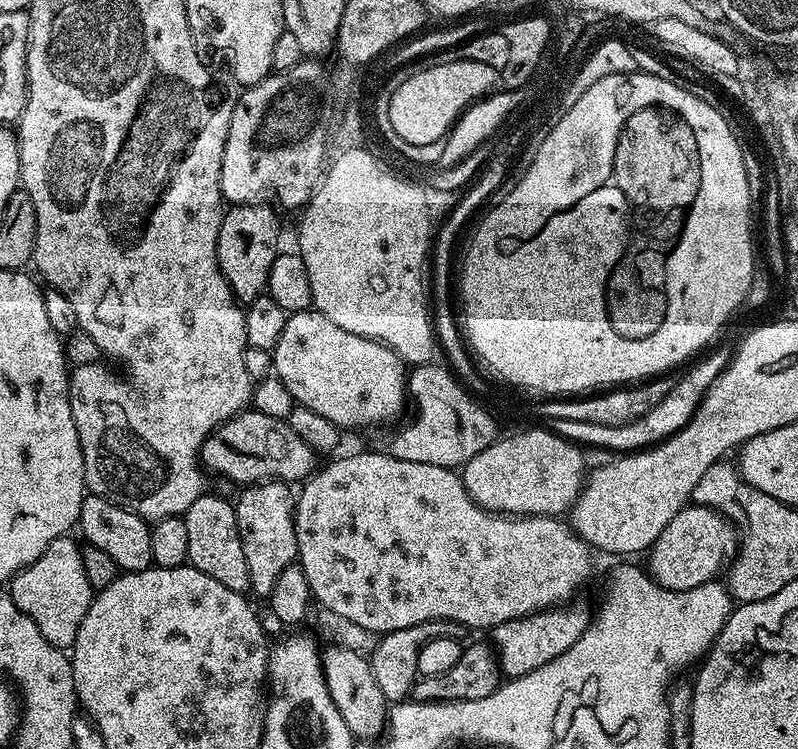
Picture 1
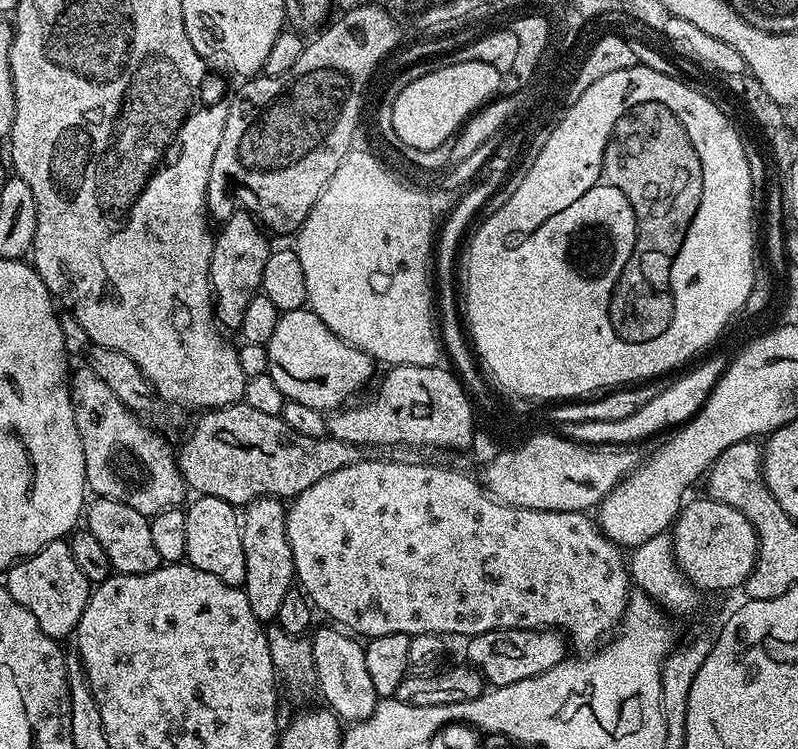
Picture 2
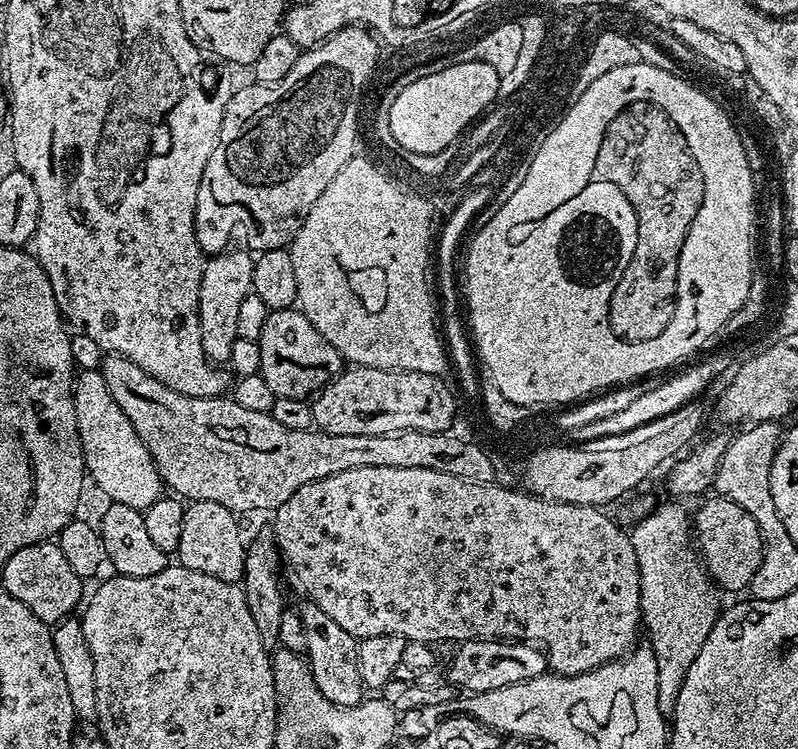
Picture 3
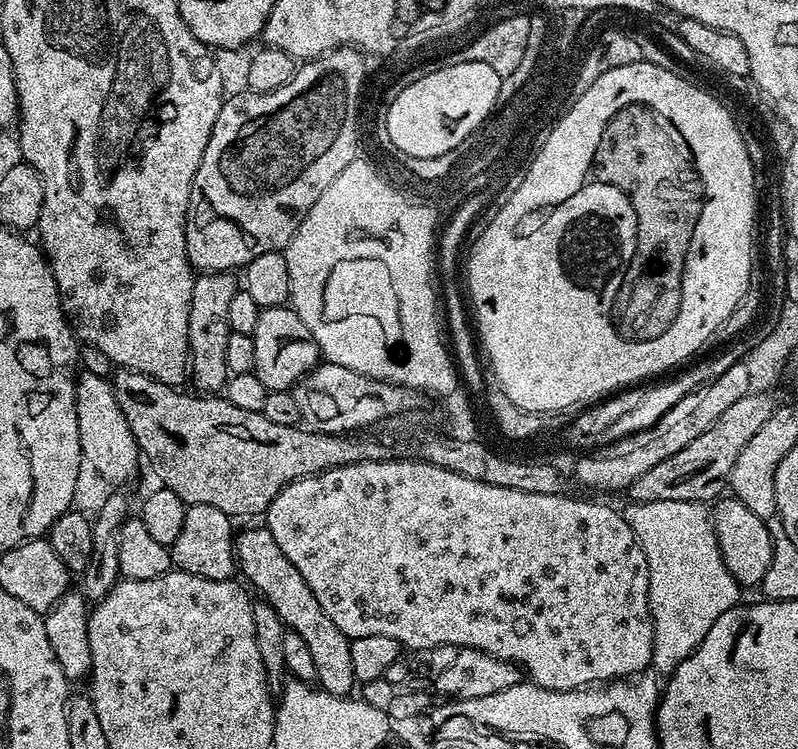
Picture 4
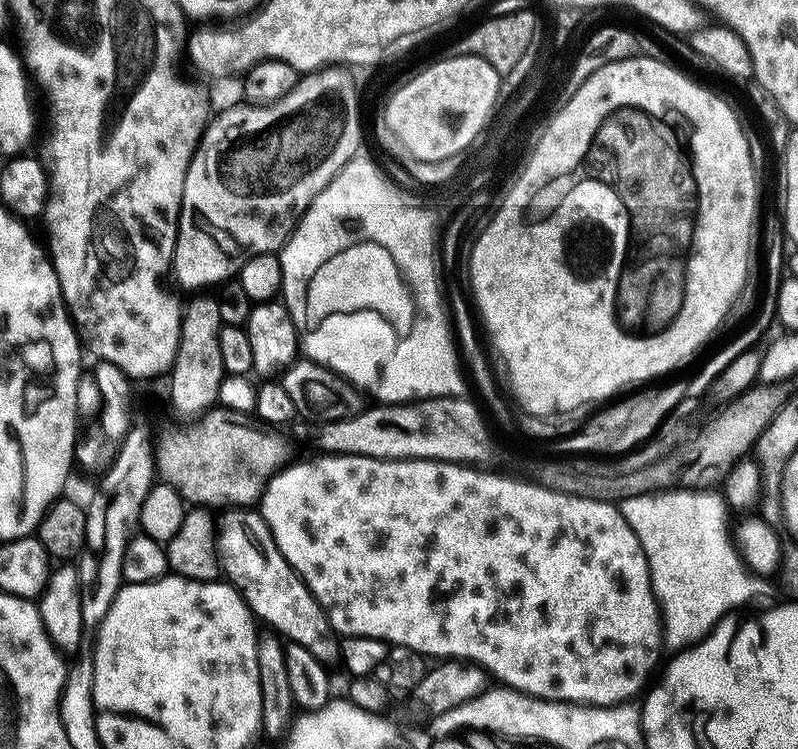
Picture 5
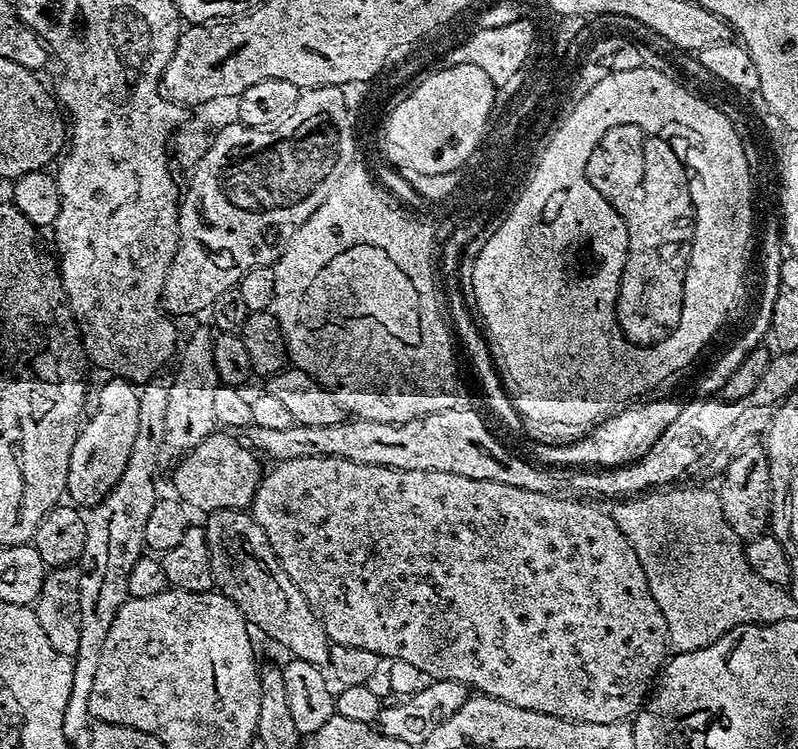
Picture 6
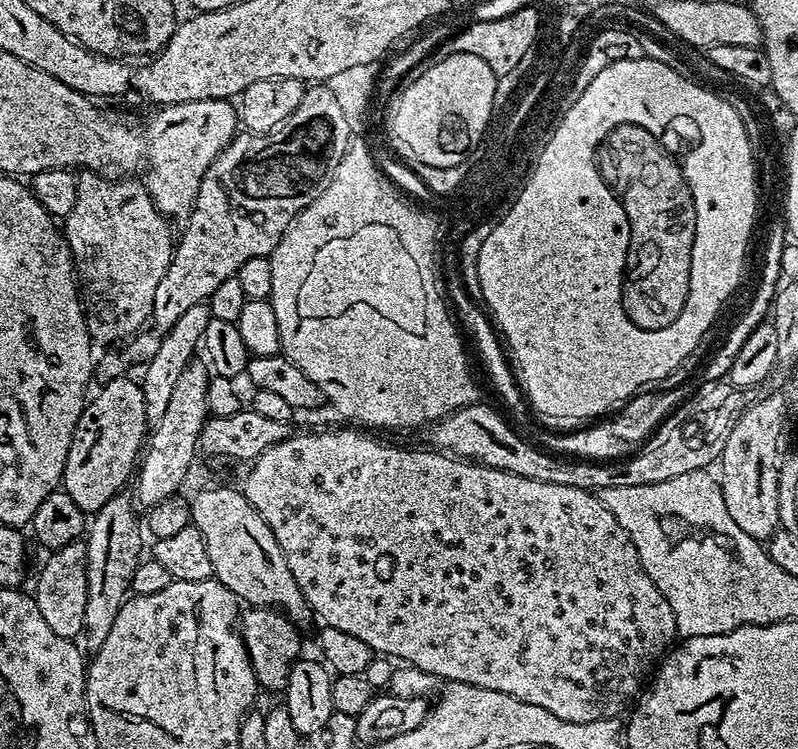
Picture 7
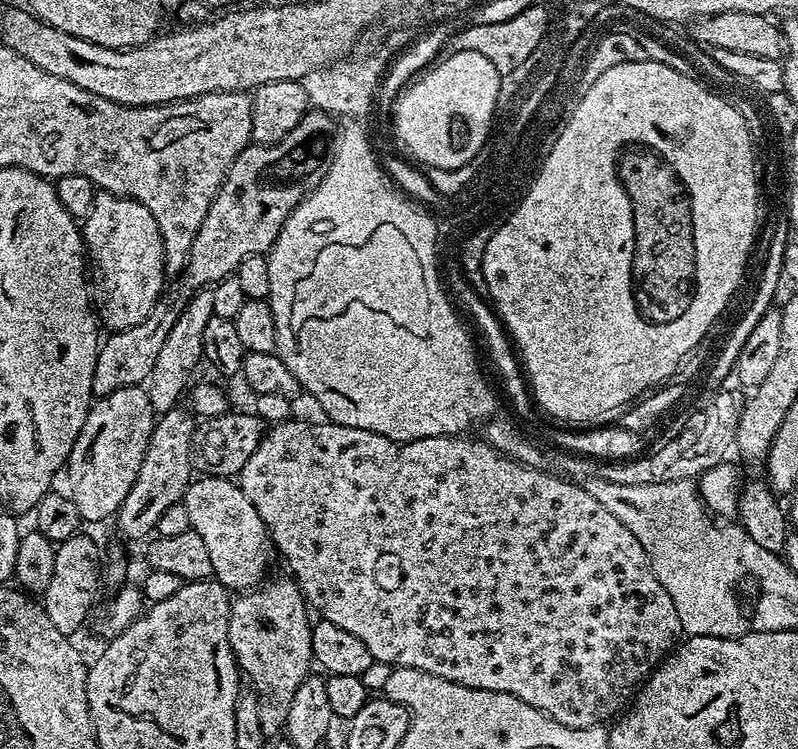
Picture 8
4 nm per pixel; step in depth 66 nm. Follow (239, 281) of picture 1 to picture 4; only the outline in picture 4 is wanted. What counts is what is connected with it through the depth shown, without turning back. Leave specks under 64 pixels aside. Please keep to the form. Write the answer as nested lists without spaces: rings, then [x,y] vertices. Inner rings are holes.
[[[231,271],[200,274],[196,276],[190,298],[188,319],[188,359],[190,380],[204,394],[216,394],[225,387],[230,373],[226,366],[226,342],[233,332],[230,326],[230,302],[238,291],[238,280]]]

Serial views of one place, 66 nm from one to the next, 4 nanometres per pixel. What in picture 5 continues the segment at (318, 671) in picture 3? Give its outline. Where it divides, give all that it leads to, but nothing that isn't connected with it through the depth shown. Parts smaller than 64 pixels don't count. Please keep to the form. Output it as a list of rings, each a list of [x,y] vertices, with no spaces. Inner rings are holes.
[[[228,510],[224,517],[218,520],[218,547],[220,550],[220,563],[223,575],[227,583],[238,589],[244,595],[244,601],[248,604],[248,609],[252,611],[253,617],[257,621],[263,622],[271,629],[274,629],[285,641],[293,644],[306,646],[314,658],[318,658],[321,664],[332,666],[332,663],[339,661],[340,640],[334,635],[328,616],[324,612],[324,607],[314,598],[314,594],[304,584],[304,579],[293,570],[290,562],[278,550],[274,538],[270,534],[268,524],[264,517],[256,510]]]

